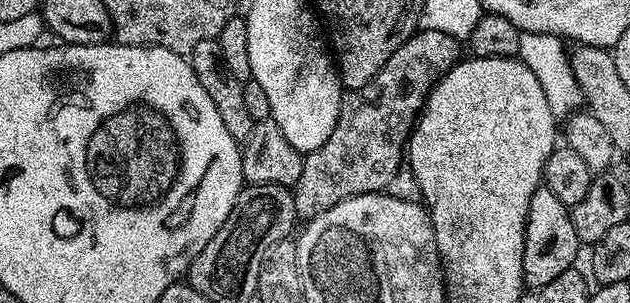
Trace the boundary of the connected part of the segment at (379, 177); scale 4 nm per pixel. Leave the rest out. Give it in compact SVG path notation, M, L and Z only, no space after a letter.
M417 29L365 86L347 91L341 97L334 132L330 132L326 144L304 154L302 176L298 176L294 187L296 213L301 219L311 220L353 194L389 194L398 200L411 202L420 198L420 185L406 161L406 143L424 108L425 98L432 91L436 79L456 65L461 57L460 48L462 50L461 43L444 32Z

